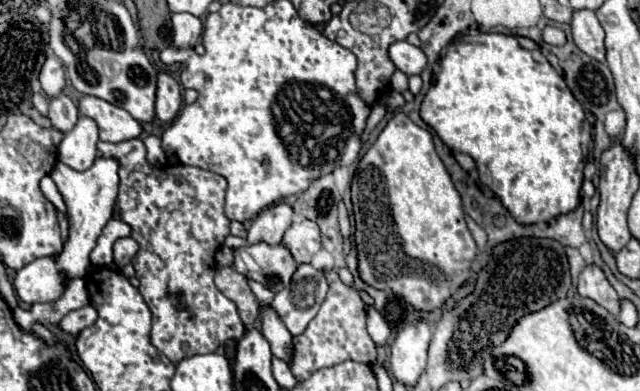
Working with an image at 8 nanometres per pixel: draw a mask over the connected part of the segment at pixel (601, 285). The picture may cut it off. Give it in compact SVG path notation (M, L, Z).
M588 264L580 272L578 294L586 296L586 298L592 298L594 302L604 306L614 316L618 316L618 312L620 312L620 298L618 298L616 290L610 286L610 282L604 276L602 268L598 268L596 264Z

